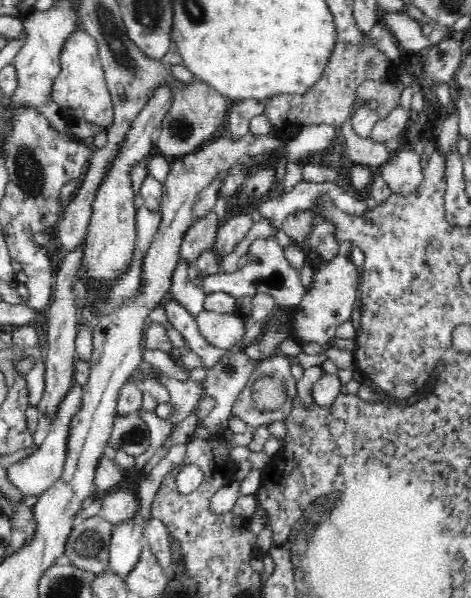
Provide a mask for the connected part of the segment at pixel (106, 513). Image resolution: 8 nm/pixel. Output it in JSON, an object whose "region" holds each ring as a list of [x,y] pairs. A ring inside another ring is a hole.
{"region":[[[114,488],[114,492],[96,492],[93,498],[100,503],[99,514],[112,524],[129,519],[134,510],[138,510],[137,498],[129,491]]]}

